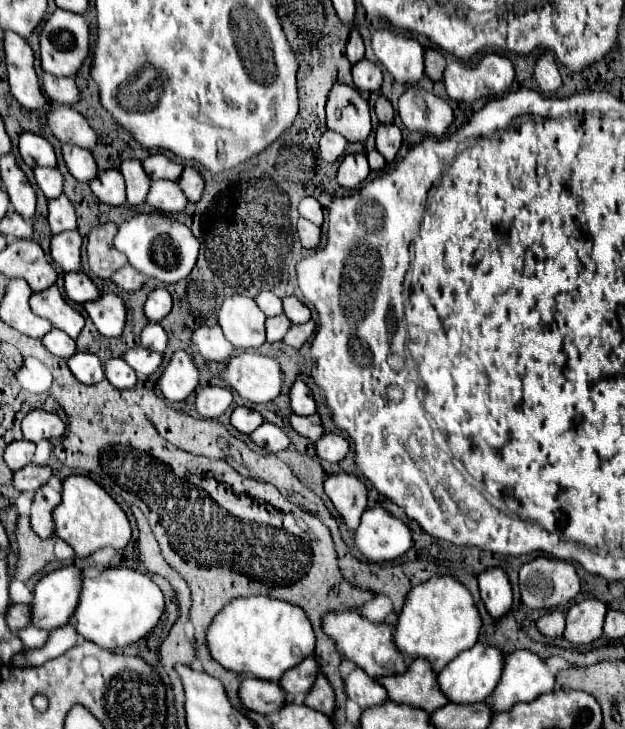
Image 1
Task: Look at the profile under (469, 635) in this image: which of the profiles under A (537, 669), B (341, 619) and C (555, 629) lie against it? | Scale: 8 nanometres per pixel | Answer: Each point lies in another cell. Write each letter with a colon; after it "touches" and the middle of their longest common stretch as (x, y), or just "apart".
A: apart
B: touches (397, 646)
C: apart

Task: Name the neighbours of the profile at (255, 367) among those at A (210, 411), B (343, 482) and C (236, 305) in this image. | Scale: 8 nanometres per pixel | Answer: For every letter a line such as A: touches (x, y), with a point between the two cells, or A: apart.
A: touches (228, 387)
B: apart
C: touches (245, 349)

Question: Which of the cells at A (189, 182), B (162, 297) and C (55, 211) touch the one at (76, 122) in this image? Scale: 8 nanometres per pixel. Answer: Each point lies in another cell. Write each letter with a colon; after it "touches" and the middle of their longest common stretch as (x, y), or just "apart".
A: apart
B: apart
C: apart

